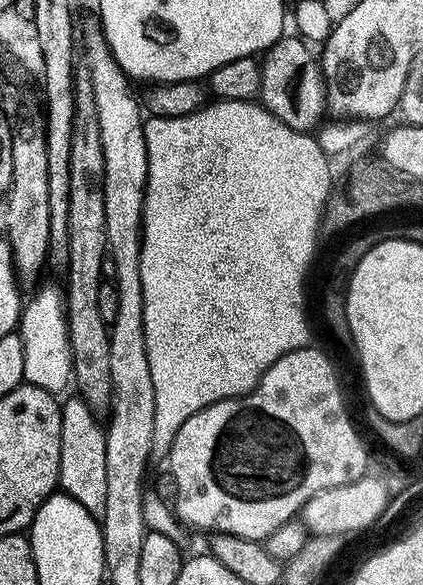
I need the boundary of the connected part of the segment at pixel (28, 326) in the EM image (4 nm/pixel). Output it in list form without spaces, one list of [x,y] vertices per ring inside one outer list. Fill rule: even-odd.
[[[41,286],[24,304],[17,333],[21,337],[24,353],[24,382],[54,395],[60,394],[72,378],[71,350],[68,325],[65,322],[64,300],[60,288]]]

